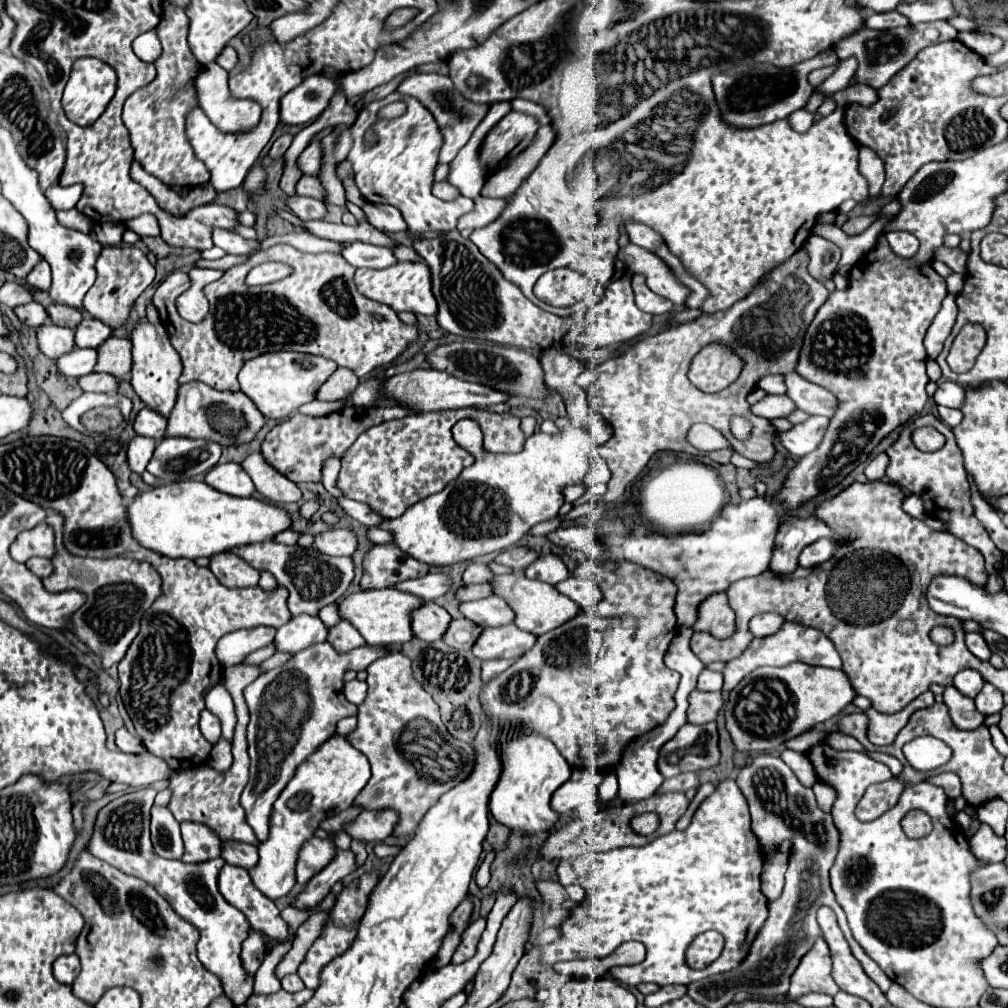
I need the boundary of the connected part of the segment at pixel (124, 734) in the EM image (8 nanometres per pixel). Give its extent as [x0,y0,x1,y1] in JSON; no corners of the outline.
[117,730,143,754]

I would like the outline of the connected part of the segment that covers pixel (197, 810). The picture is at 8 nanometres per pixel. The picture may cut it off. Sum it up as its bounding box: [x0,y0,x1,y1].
[167,664,261,846]

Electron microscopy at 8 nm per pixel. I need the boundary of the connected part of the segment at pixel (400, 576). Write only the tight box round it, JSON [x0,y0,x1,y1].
[361,544,429,590]

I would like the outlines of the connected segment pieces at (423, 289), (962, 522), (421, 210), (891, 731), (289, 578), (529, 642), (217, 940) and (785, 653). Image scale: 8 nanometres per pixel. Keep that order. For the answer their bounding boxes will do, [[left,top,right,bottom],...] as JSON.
[[355,262,437,316],[887,414,1003,574],[349,92,473,236],[867,692,933,746],[231,542,355,614],[473,624,537,660],[89,788,253,1006],[723,622,841,690]]

